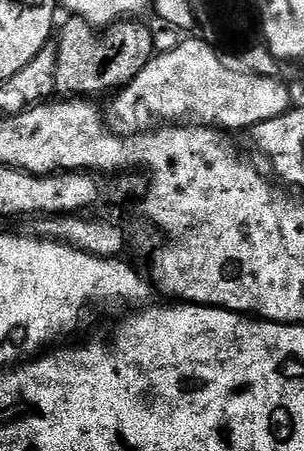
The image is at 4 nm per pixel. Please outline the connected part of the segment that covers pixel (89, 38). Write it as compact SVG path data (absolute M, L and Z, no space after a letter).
M68 17L59 24L54 46L58 53L56 90L64 97L97 97L125 87L157 54L156 39L146 24L129 17L109 27L97 29L85 19Z

